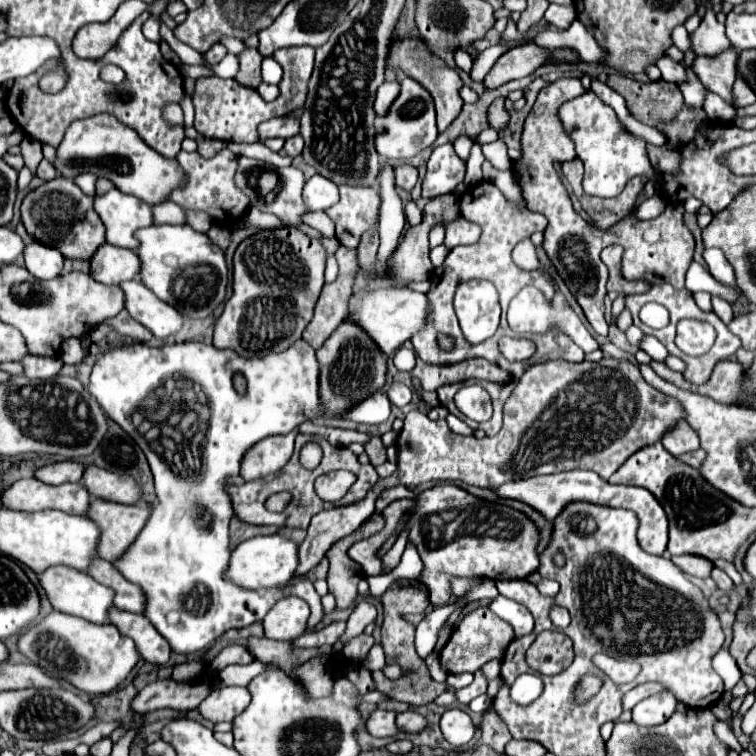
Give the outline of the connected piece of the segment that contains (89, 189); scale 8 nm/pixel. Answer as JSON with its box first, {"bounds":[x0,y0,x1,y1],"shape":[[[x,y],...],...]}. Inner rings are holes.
{"bounds":[74,172,96,196],"shape":[[[86,172],[86,174],[78,176],[78,178],[74,178],[74,184],[76,184],[78,188],[82,188],[82,192],[88,194],[88,196],[92,196],[92,194],[96,192],[96,188],[94,188],[96,176],[90,176],[90,172]]]}

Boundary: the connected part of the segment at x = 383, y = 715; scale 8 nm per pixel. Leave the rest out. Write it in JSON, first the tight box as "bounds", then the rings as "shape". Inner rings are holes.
{"bounds":[364,708,400,738],"shape":[[[378,708],[368,716],[364,724],[366,724],[366,730],[376,738],[398,738],[400,736],[396,728],[396,712]]]}

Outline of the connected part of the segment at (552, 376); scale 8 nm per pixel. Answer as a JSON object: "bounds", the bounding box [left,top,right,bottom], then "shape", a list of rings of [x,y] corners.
{"bounds":[294,360,684,576],"shape":[[[552,360],[534,364],[526,370],[518,386],[514,388],[512,396],[504,404],[504,426],[496,436],[488,438],[476,438],[476,436],[460,436],[454,434],[446,420],[430,420],[420,410],[410,410],[404,418],[404,428],[400,430],[400,446],[396,438],[396,450],[398,450],[398,468],[392,476],[380,478],[374,488],[370,488],[368,496],[358,500],[358,504],[346,504],[330,510],[318,512],[310,526],[308,536],[298,548],[298,572],[294,576],[304,576],[308,570],[320,564],[326,550],[338,542],[340,538],[352,534],[358,530],[372,514],[374,514],[374,502],[376,498],[392,488],[392,486],[418,486],[422,482],[430,480],[460,480],[472,486],[482,488],[496,488],[510,480],[522,480],[538,474],[556,474],[566,470],[594,470],[604,480],[608,480],[628,456],[632,456],[638,448],[644,448],[652,442],[658,442],[664,432],[668,432],[678,420],[684,418],[684,412],[678,404],[678,400],[658,392],[646,380],[642,378],[636,364],[630,364],[628,360],[600,360],[600,362],[566,362],[566,360]]]}

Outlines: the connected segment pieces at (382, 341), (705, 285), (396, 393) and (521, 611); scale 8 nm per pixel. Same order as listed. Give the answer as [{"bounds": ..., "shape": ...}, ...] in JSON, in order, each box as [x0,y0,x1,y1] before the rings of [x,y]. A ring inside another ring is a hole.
[{"bounds":[346,288,428,356],"shape":[[[366,288],[352,294],[346,320],[360,326],[378,344],[382,354],[390,356],[422,328],[426,310],[428,310],[428,302],[426,302],[426,296],[420,292],[400,290],[400,288],[384,288],[384,290]]]},{"bounds":[686,262,738,302],"shape":[[[692,262],[690,268],[688,268],[688,272],[686,272],[686,290],[690,290],[692,294],[704,290],[704,292],[722,296],[728,302],[736,302],[738,300],[738,296],[736,296],[734,290],[730,290],[728,286],[722,286],[718,280],[714,280],[712,274],[708,274],[706,266],[696,264],[696,262]]]},{"bounds":[386,382,412,408],"shape":[[[392,382],[386,394],[388,394],[390,402],[392,402],[394,406],[398,406],[398,408],[406,406],[406,404],[410,402],[410,398],[412,398],[412,390],[410,390],[408,386],[404,386],[402,382]]]},{"bounds":[490,596,534,638],"shape":[[[506,596],[494,598],[490,602],[490,610],[514,628],[515,638],[530,634],[532,628],[534,628],[534,619],[529,610],[526,610],[522,604],[506,598]]]}]

